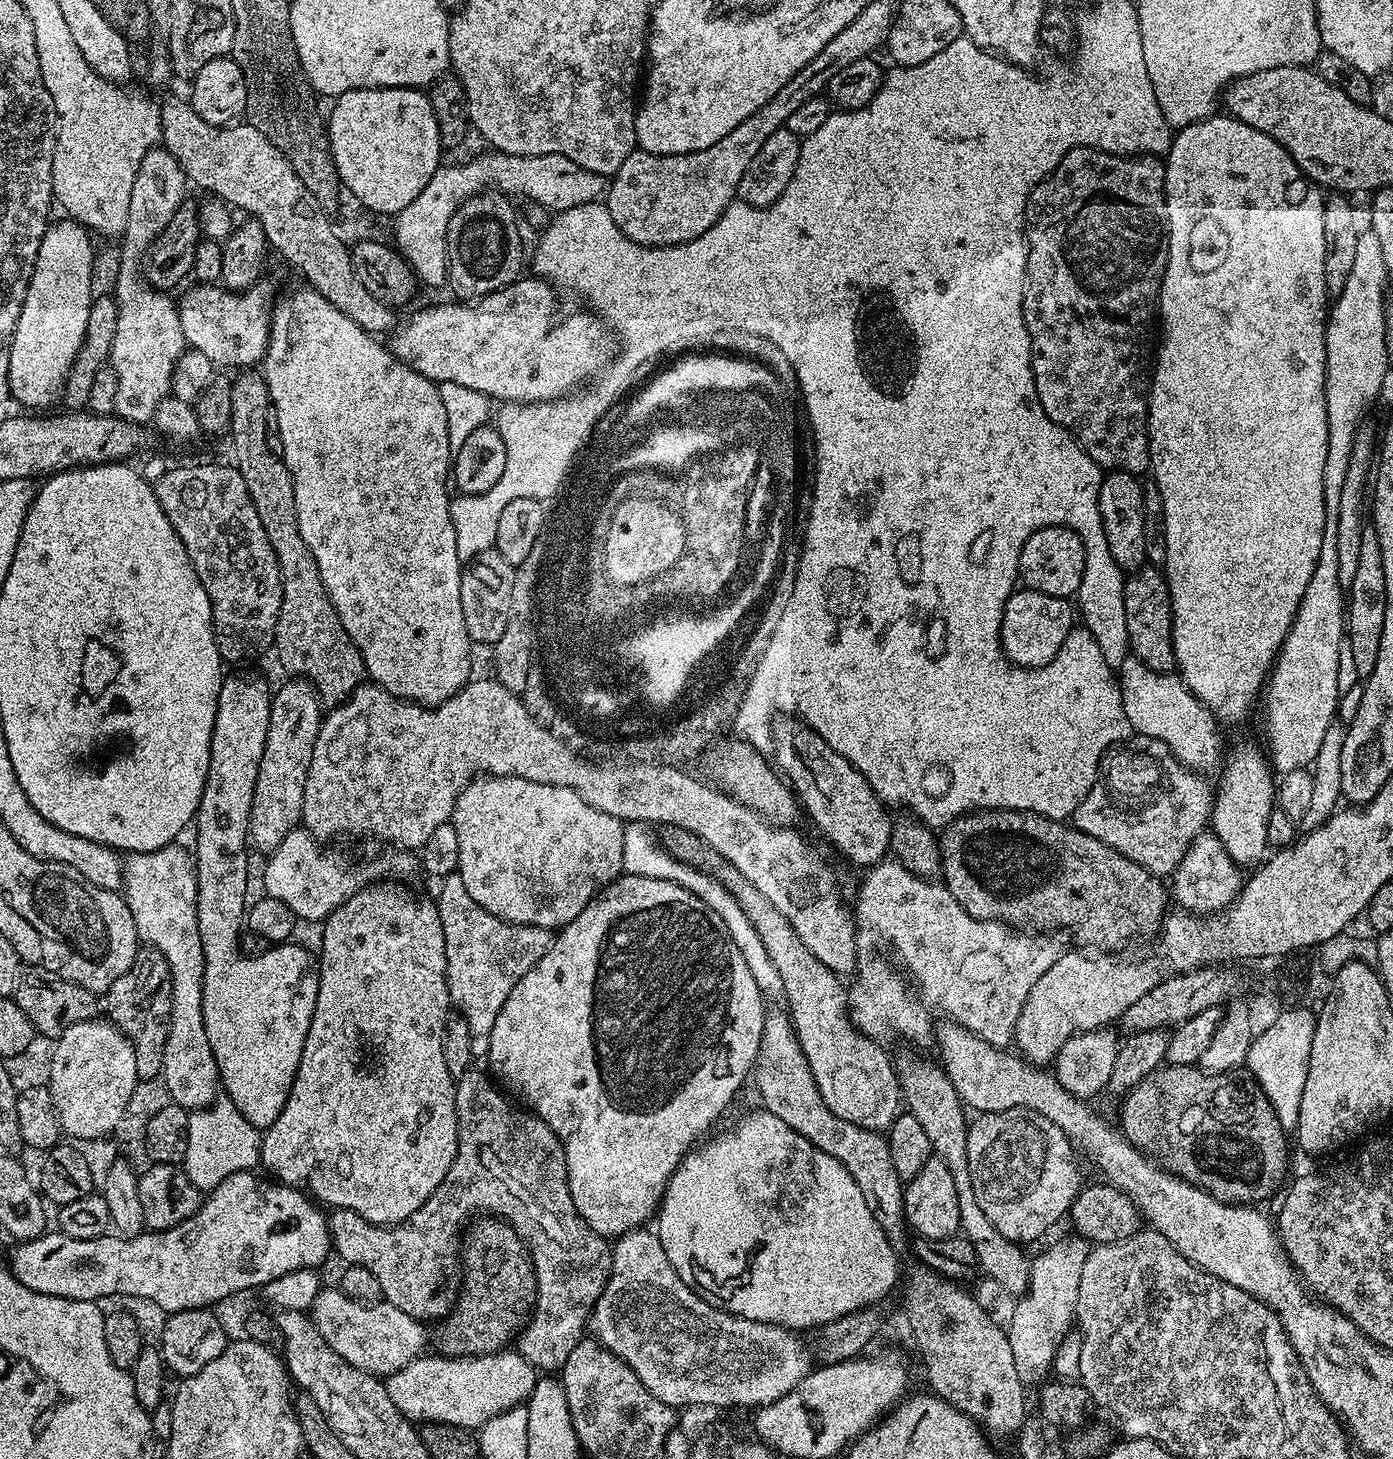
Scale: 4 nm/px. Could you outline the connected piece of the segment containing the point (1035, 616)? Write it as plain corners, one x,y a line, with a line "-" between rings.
1031,590
1013,591
1011,598
1004,604
1004,613
1000,623
1000,647
1003,648
1005,656
1018,668
1037,668
1050,663
1054,654
1058,654
1062,642
1066,642
1066,634
1074,626
1074,620
1072,620
1074,608
1073,605
1071,608
1068,604
1071,603
1062,596
1051,596

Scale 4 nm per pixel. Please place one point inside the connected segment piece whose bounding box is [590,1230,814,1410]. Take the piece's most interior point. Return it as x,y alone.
685,1351

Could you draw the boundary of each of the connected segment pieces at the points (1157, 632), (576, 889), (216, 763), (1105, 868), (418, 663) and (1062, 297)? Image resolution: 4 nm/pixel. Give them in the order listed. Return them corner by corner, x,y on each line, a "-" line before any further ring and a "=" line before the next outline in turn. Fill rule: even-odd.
1141,566
1124,582
1126,634
1131,655
1155,672
1171,673
1176,667
1172,645
1172,603
1168,579
1156,566
=
489,775
487,778
477,778
464,787
462,794
458,794
458,802
452,811
450,823
458,833
458,875
462,878
462,882
466,882
466,891
470,893
470,898
474,898
474,902
478,902
482,910
511,924
542,926
553,930
565,928
570,922
574,922
574,918
578,918
578,914
582,914
584,907
595,898
597,892
607,888
624,872
624,868
620,865
623,858
624,824
622,821
590,806
574,790
562,786
530,782
517,776
=
254,672
227,673
221,679
218,710
215,712
211,734
208,777
196,811
197,844
194,849
198,934
202,938
204,951
202,1022
206,1026
206,1038
210,1038
210,1050
216,1059
216,1068
220,1071
223,1095
234,1102
238,1114
242,1114
242,1118
246,1118
246,1122
253,1124
257,1130
270,1127
278,1114
282,1114
286,1098
290,1098
290,1086
294,1086
294,1074
298,1074
298,1062
302,1058
302,1046
306,1046
310,1018
314,1018
314,1002
318,998
320,981
313,953
311,956
297,942
271,946
264,954
257,956
244,955
240,950
242,921
246,916
244,884
250,876
248,819
258,766
265,748
266,730
269,729
271,693
271,687
268,688
=
982,808
974,812
965,812
963,816
956,817
951,824
947,825
939,833
938,843
940,845
939,875
942,877
942,883
944,887
950,890
950,894
954,894
958,906
962,906
962,910
966,910
966,914
970,914
974,918
979,916
991,917
992,919
1002,921
1004,924
1011,924
1013,926
1031,926
1036,930
1069,928
1076,935
1077,942
1080,943
1077,945
1083,946
1088,950
1116,950
1119,949
1116,947
1123,940
1132,940
1135,936
1155,937
1159,933
1160,925
1166,915
1166,909
1169,907
1169,905
1167,906
1168,900
1170,904
1170,896
1166,891
1165,881
1161,877
1150,875
1145,868
1138,866
1138,862
1130,862
1130,858
1123,856
1118,849
1106,846
1106,842
1098,842
1098,838
1090,838
1090,834
1078,831
1071,823
1063,820
1051,820
1042,814
1019,812
1018,810
1010,810
1009,808
-
976,834
984,835
984,844
978,844
976,848
977,851
980,851
978,856
979,863
984,866
984,870
980,872
972,870
974,853
969,848
964,848
965,839
-
992,840
1008,840
1008,844
1000,844
1000,848
996,848
996,852
992,852
992,856
988,856
985,852
988,851
988,844
992,844
=
300,286
297,292
292,292
289,296
284,296
275,301
272,305
272,320
268,323
268,349
264,352
262,361
262,375
266,386
268,387
268,398
270,401
271,411
276,411
276,420
274,416
274,432
280,435
280,448
278,444
278,452
282,457
286,470
292,479
292,489
294,490
294,506
296,507
296,525
302,534
302,542
306,542
308,552
314,558
314,562
318,566
318,574
320,581
324,584
324,591
328,594
328,601
334,606
334,610
340,619
340,625
346,630
346,634
354,642
354,646
360,652
360,656
364,659
364,671
375,683
381,688
387,690
390,694
394,694
400,700
410,700
413,704
441,704
446,698
450,698
456,693
459,688
463,688
469,680
473,679
472,672
472,651
474,645
472,639
468,637
466,630
466,618
462,618
462,590
460,589
460,573
462,571
462,562
458,558
458,546
454,542
454,522
450,518
450,465
454,460
454,449
450,446
450,426
446,426
446,409
442,407
442,398
440,397
440,389
433,381
427,380
422,374
418,374
410,366
406,366
400,361
395,354
392,353
391,347
379,344
377,337
373,333
368,332
362,326
358,326
358,322
354,322
354,318
346,318
346,314
342,314
342,310
338,310
338,306
334,306
330,302
326,302
326,298
322,298
322,294
318,294
314,289
307,286
=
1075,148
1058,162
1058,166
1030,194
1024,211
1024,239
1028,246
1028,268
1024,272
1024,321
1026,330
1030,334
1030,346
1032,347
1032,373
1036,383
1036,393
1046,410
1046,414
1058,426
1068,431
1076,441
1084,447
1084,452
1090,454
1090,458
1101,469
1113,472
1129,472
1137,478
1143,477
1149,471
1150,461
1148,459
1148,393
1150,391
1150,373
1154,367
1154,328
1152,332
1152,319
1155,321
1158,316
1158,301
1160,298
1160,280
1164,277
1166,262
1168,261
1168,215
1166,214
1166,202
1164,201
1164,165
1165,161
1159,156
1115,156
1109,152
1103,152
1097,148

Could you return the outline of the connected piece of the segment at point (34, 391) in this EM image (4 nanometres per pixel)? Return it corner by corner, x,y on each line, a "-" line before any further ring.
63,218
57,222
49,223
48,228
44,232
44,237
40,239
40,245
38,246
38,254
36,255
36,261
32,267
32,277
28,279
28,289
24,295
24,301
20,307
20,313
18,314
18,322
14,326
12,331
12,339
8,341
6,345
6,351
8,351
8,357
6,357
6,363
8,366
8,391
11,399
16,400
20,404
25,404
25,409
28,410
48,410
52,404
52,396
59,397
61,395
64,380
68,376
69,370
72,369
72,363
76,360
77,353
80,352
80,346
84,341
84,334
86,326
88,325
88,318
90,316
90,306
94,299
94,291
92,292
92,240
89,229
85,228
83,224
79,224
74,219

